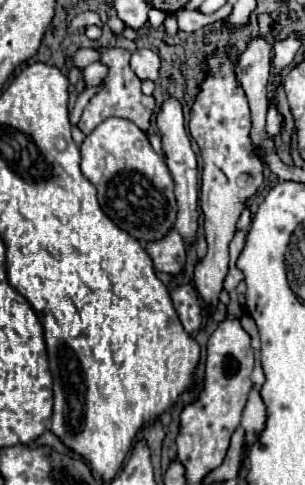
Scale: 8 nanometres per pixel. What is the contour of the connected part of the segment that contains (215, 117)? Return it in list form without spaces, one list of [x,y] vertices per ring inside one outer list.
[[[212,57],[210,67],[214,69],[214,75],[204,81],[202,91],[192,107],[188,127],[204,159],[200,203],[208,243],[206,257],[200,259],[194,269],[194,285],[206,307],[214,309],[222,291],[224,277],[228,275],[228,243],[236,233],[236,223],[240,219],[246,199],[252,197],[262,185],[262,161],[252,155],[252,119],[246,95],[236,81],[234,65],[224,57]]]

